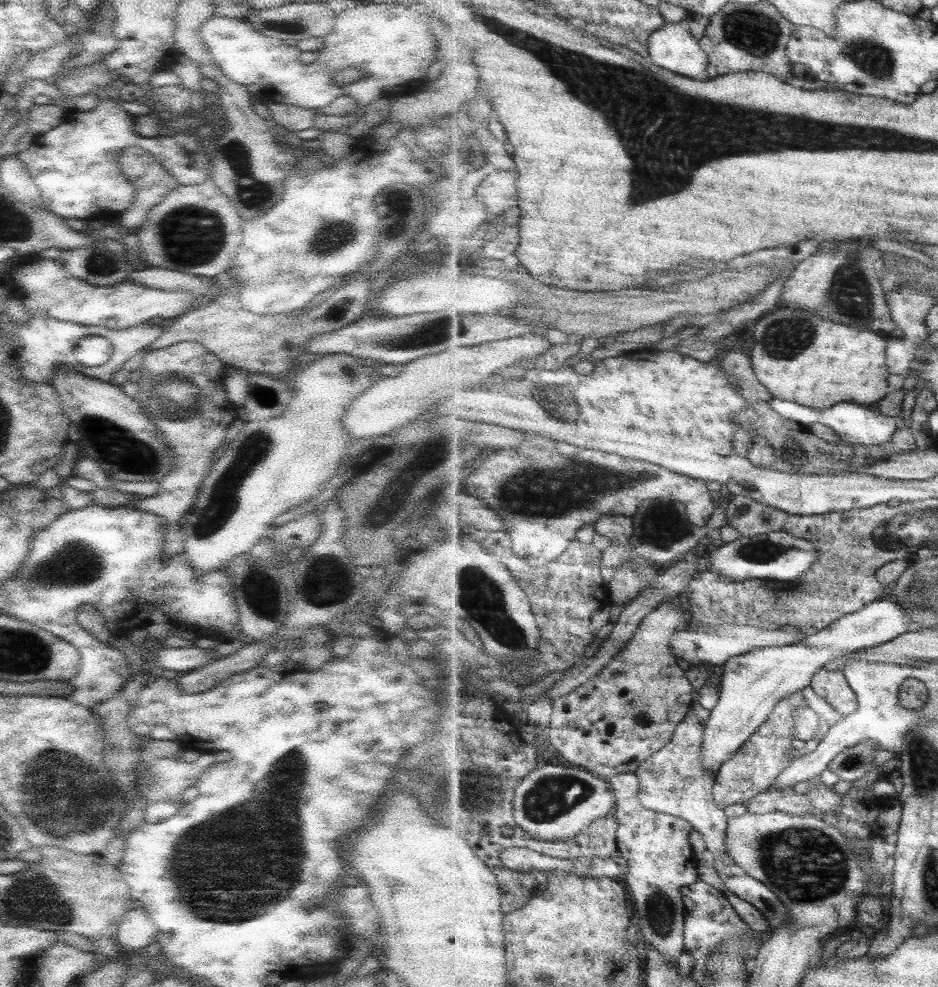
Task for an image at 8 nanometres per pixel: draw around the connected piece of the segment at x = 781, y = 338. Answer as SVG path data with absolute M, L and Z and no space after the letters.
M778 309L760 319L754 330L755 340L750 351L752 364L758 379L773 398L825 410L839 402L875 404L891 393L887 380L891 372L885 366L885 348L889 340L883 338L884 334L855 330L804 310Z

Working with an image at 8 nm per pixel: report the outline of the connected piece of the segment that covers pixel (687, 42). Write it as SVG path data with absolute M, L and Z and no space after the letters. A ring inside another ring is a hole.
M687 20L665 23L648 42L648 56L653 64L667 68L681 76L707 80L710 59L702 49L701 41L689 32Z

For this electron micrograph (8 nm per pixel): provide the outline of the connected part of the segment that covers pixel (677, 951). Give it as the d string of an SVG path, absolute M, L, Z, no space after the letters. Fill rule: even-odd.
M619 774L609 781L618 800L618 807L614 811L619 821L616 832L618 851L628 862L624 867L623 877L634 898L640 932L647 948L657 948L668 960L677 962L685 952L687 911L684 898L681 898L681 888L699 880L697 853L690 843L690 834L694 828L684 818L647 810L639 802L637 774Z

